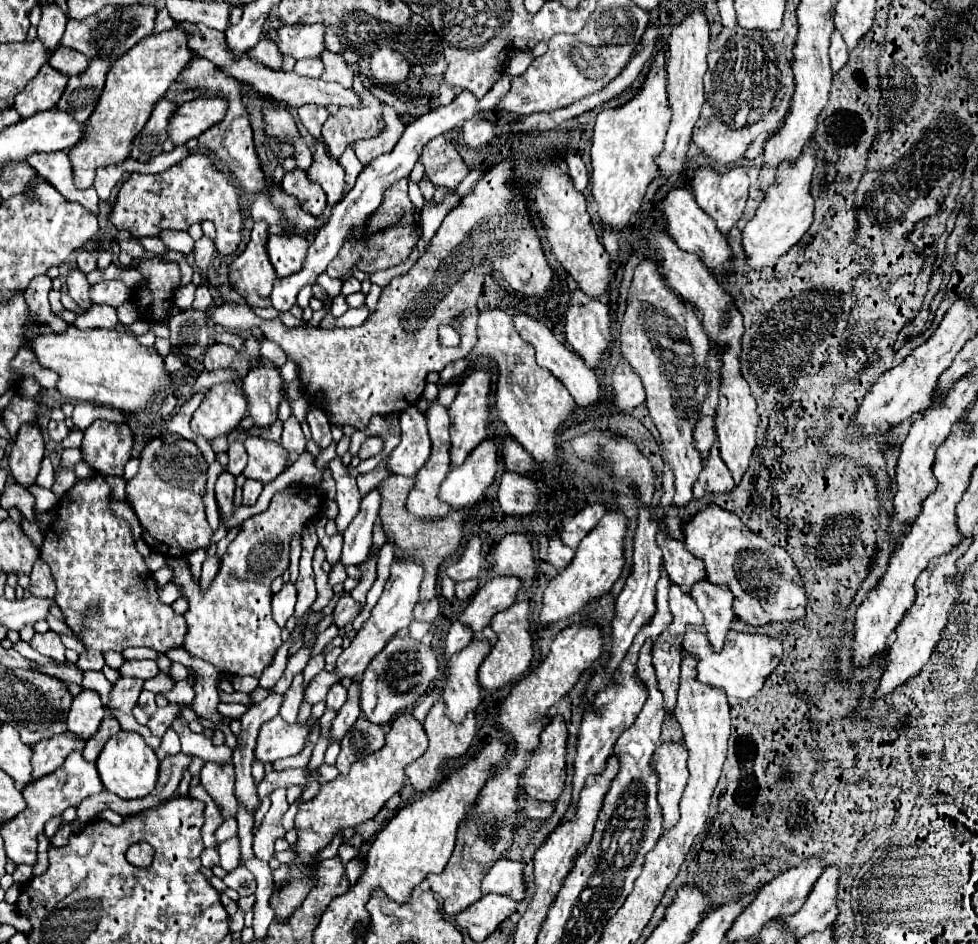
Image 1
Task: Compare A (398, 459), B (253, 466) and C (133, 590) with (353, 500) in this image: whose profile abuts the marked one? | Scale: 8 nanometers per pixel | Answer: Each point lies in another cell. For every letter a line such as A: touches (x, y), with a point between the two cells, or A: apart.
A: apart
B: apart
C: apart

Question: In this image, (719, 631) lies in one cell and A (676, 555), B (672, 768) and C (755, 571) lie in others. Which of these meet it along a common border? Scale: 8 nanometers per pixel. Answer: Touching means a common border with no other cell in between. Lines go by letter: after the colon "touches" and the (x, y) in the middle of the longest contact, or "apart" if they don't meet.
A: touches (695, 584)
B: apart
C: touches (728, 589)

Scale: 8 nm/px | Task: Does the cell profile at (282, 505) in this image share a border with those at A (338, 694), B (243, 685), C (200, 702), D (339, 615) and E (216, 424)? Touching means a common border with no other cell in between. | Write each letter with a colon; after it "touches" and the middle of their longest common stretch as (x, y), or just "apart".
A: apart
B: touches (244, 675)
C: touches (202, 659)
D: apart
E: apart

